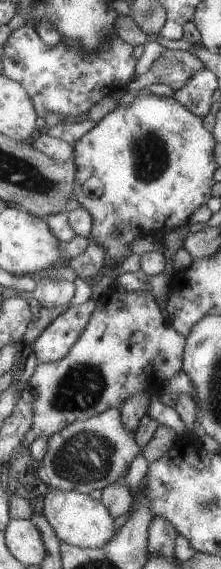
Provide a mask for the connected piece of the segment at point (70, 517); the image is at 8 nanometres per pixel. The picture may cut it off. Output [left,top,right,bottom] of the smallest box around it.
[43,489,117,548]

